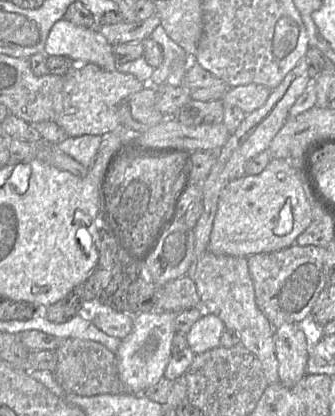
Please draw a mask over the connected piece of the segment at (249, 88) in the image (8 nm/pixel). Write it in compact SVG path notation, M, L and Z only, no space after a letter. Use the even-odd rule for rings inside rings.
M247 84L231 87L221 99L223 106L237 106L246 115L260 108L273 89L260 84Z

